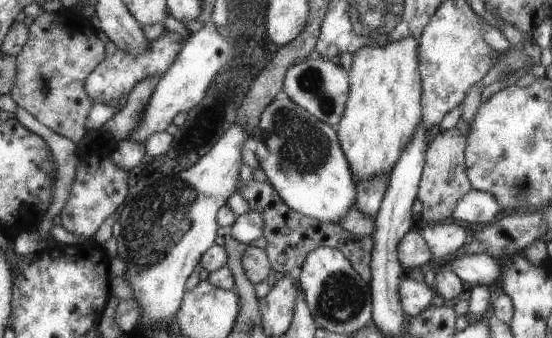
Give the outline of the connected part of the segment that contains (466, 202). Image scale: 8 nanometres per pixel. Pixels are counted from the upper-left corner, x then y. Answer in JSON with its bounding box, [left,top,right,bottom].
[451,188,501,225]

